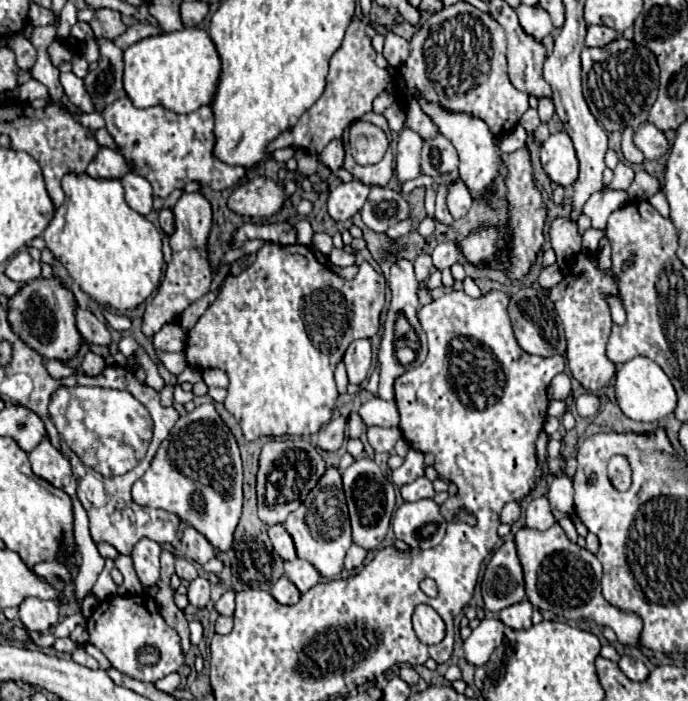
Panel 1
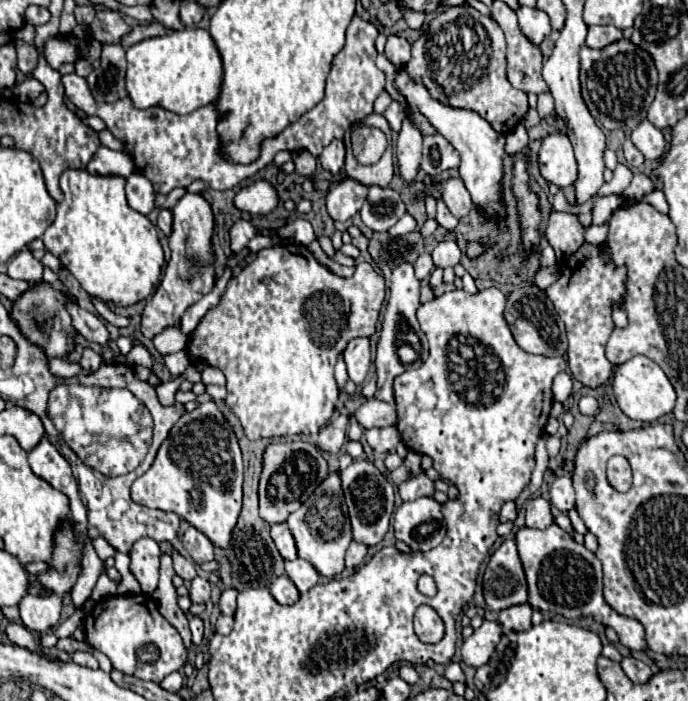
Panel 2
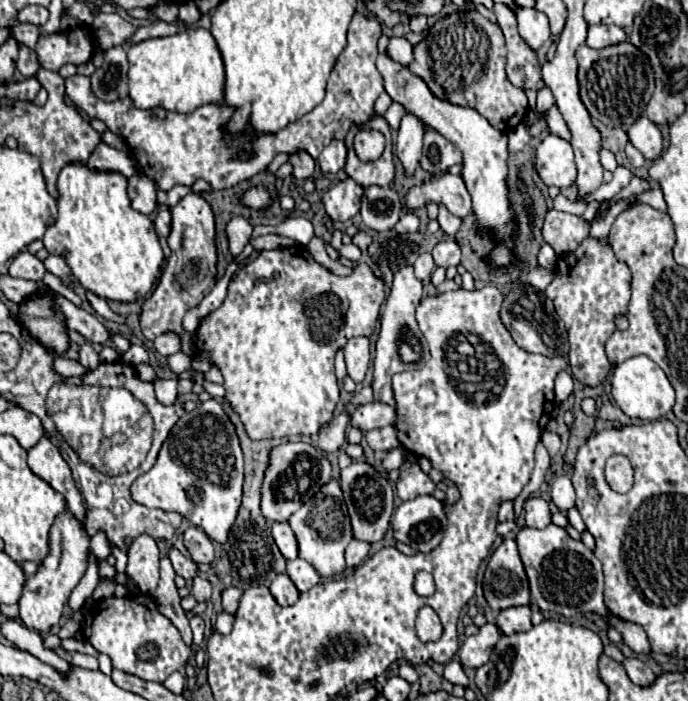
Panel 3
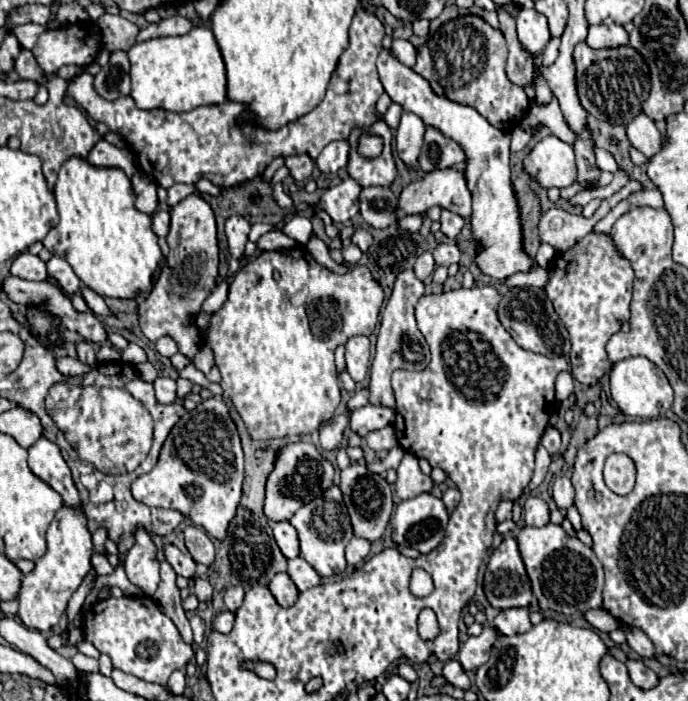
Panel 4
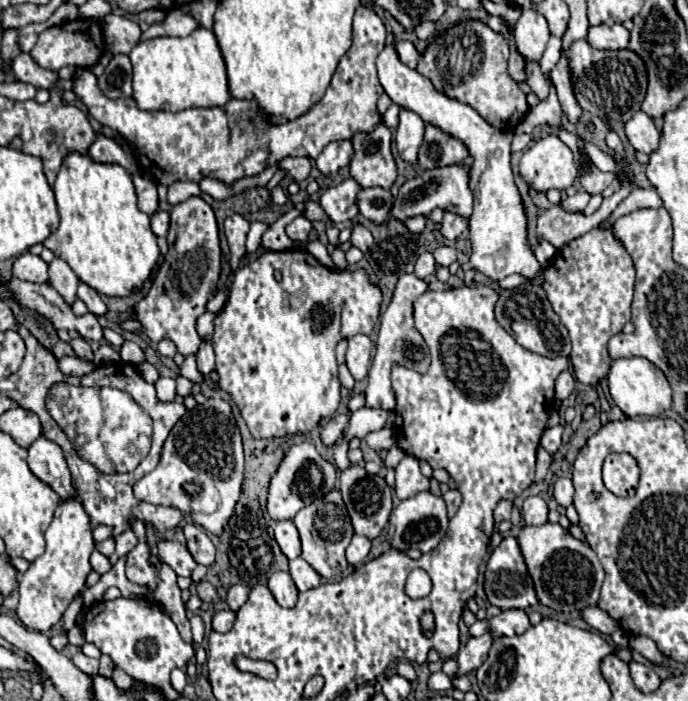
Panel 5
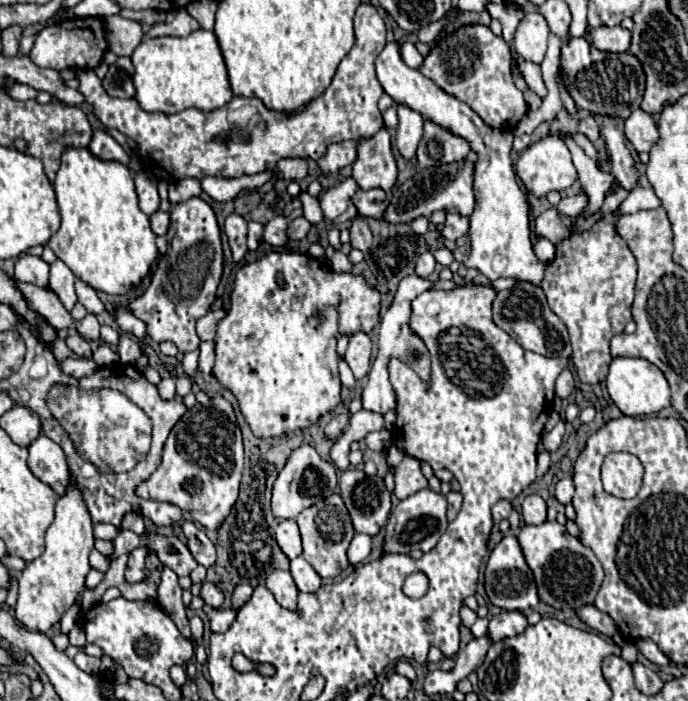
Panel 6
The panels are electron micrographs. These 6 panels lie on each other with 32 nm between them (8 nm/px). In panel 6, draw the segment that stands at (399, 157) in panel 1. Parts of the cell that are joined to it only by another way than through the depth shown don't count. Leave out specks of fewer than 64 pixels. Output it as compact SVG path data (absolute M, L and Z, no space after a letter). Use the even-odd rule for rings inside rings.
M398 106L398 128L396 128L396 148L406 160L416 158L416 148L422 138L424 118L408 106Z

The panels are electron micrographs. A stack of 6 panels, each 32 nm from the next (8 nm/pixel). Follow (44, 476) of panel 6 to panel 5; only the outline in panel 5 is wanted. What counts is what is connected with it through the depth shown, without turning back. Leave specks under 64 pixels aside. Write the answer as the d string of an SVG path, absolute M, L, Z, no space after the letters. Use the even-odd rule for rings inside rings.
M40 436L28 448L28 466L62 500L76 498L76 488L72 484L72 476L70 476L68 464L66 464L64 454L60 452L58 444L54 444L52 440Z

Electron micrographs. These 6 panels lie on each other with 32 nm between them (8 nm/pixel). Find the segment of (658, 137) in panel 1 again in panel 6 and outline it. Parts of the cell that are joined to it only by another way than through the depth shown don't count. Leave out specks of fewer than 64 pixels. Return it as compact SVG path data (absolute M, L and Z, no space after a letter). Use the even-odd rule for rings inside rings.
M640 108L632 112L632 116L624 122L624 134L638 152L650 152L650 148L658 140L658 128L654 124L654 118Z

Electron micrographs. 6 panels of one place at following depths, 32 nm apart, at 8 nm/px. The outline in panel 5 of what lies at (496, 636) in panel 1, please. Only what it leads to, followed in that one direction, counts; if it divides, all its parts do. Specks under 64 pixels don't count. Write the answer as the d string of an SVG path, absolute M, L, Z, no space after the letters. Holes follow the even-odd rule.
M486 630L478 638L470 638L466 642L466 646L456 656L458 672L468 674L470 670L476 670L478 666L482 666L486 662L486 658L488 658L488 650L490 650L492 642L494 642L494 636L492 636L490 630Z

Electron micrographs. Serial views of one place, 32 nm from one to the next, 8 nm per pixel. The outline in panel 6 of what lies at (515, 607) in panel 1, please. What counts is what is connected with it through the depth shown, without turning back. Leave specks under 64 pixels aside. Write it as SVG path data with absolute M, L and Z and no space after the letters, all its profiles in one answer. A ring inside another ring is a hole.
M502 610L498 616L494 616L490 620L490 626L488 626L488 636L490 640L502 640L502 638L508 638L508 636L516 636L516 634L522 634L528 626L528 620L522 612L518 610Z

